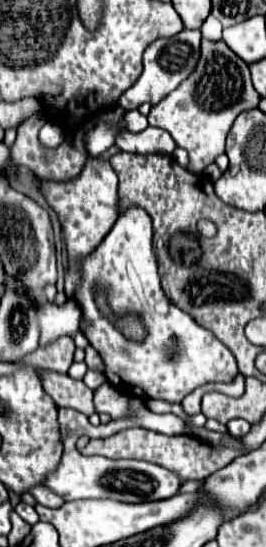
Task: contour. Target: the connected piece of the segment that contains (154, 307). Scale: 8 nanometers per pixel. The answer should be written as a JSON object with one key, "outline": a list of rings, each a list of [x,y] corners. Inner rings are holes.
{"outline":[[[140,206],[126,208],[98,250],[94,250],[90,258],[82,260],[78,302],[82,304],[84,320],[88,322],[86,338],[100,354],[110,384],[118,384],[120,380],[126,386],[140,388],[148,398],[182,402],[182,398],[194,388],[210,382],[232,382],[238,374],[232,352],[228,352],[210,330],[198,326],[194,318],[166,298],[152,250],[152,220]],[[94,288],[104,292],[116,318],[122,318],[124,314],[138,316],[146,324],[146,338],[140,342],[126,338],[114,322],[98,310]]]}

